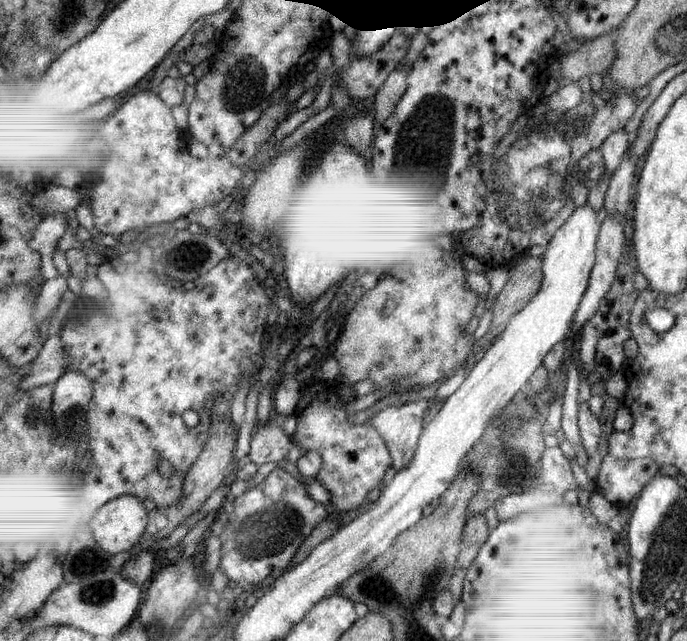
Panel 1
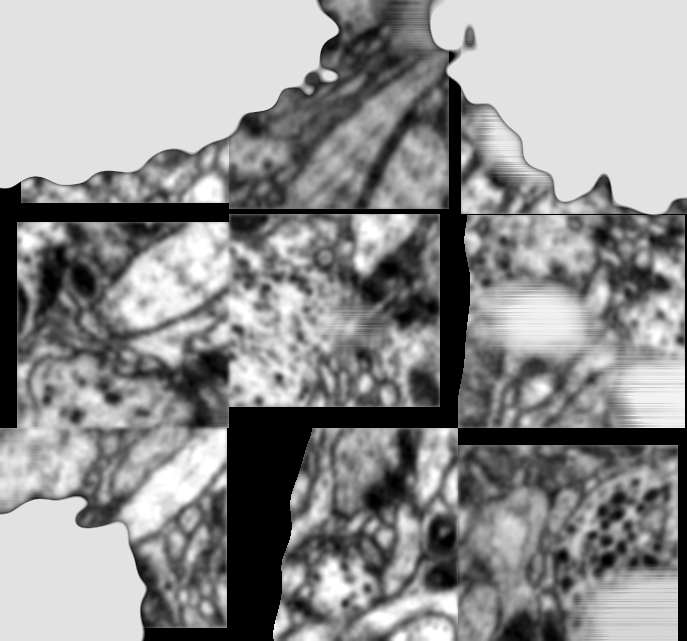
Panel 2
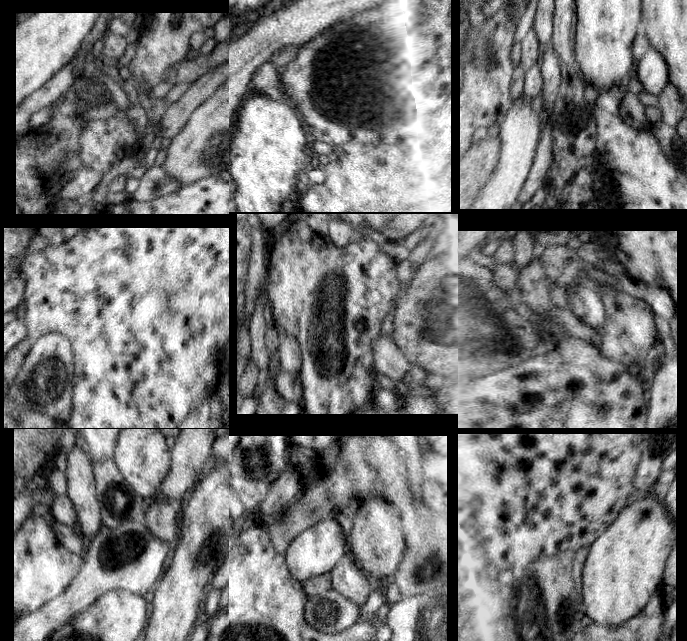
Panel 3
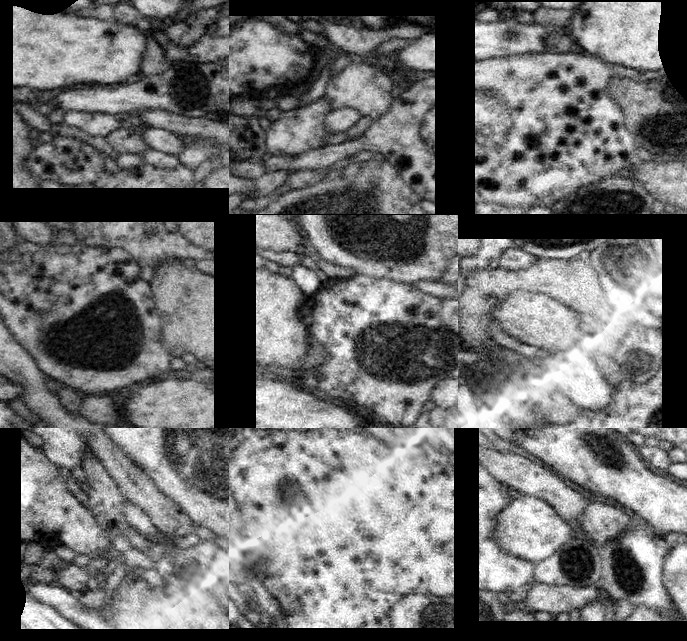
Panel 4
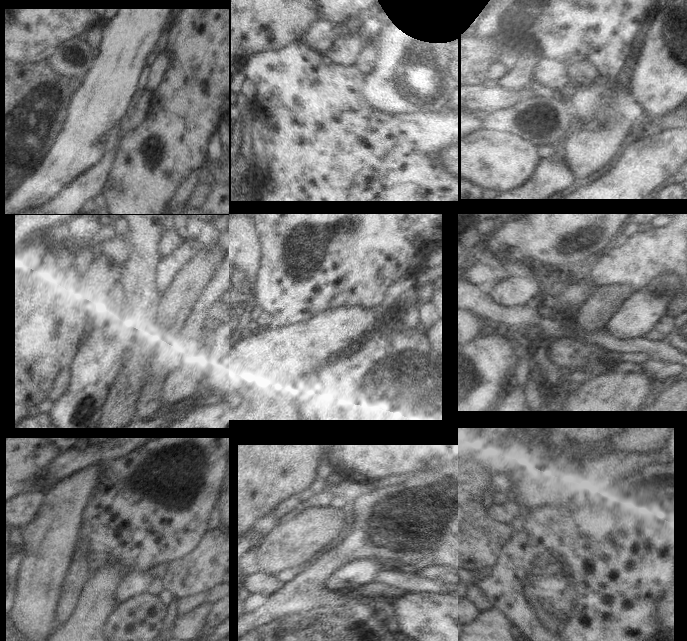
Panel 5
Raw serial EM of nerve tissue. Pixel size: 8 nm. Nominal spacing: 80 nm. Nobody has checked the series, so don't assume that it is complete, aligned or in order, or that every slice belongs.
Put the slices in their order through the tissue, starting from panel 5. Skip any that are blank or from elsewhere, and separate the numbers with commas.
5, 4, 3, 2, 1

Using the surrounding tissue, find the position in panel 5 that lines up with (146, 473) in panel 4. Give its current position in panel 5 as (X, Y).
(181, 324)

